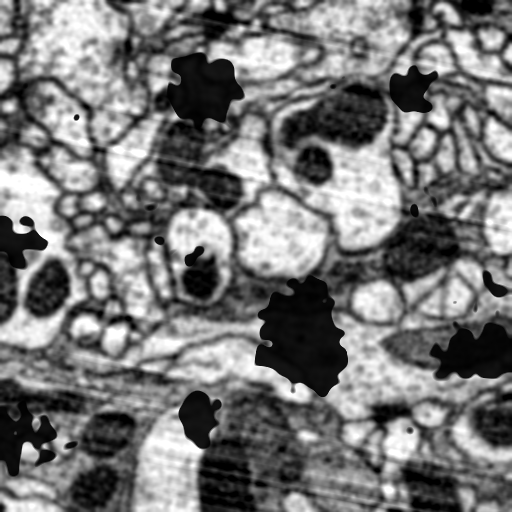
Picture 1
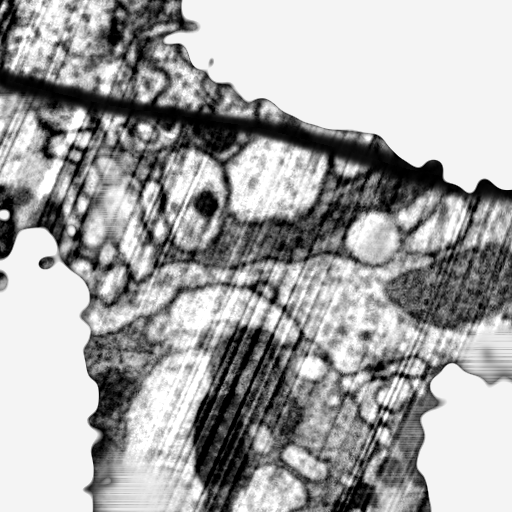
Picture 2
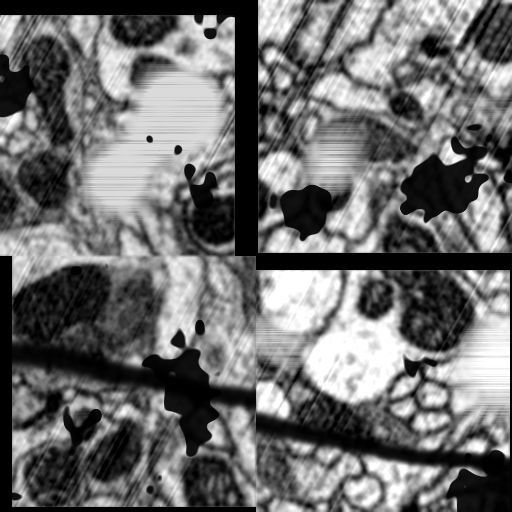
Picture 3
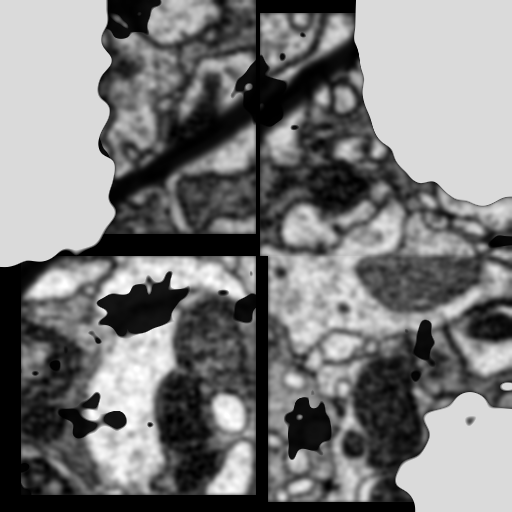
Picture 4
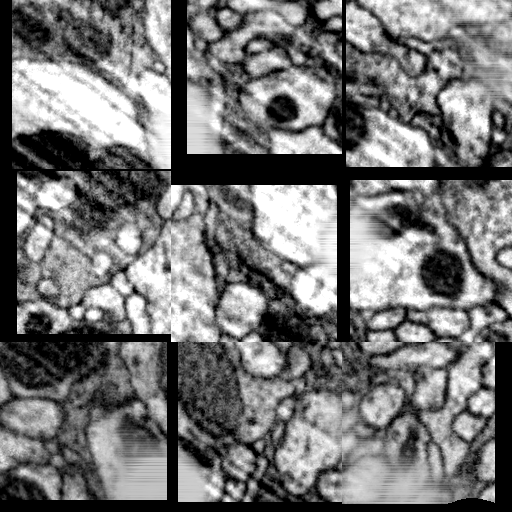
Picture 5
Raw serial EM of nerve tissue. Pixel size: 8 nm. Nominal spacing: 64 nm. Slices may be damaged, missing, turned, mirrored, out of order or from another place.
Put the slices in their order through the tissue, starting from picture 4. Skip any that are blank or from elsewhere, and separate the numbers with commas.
4, 5, 2, 1, 3

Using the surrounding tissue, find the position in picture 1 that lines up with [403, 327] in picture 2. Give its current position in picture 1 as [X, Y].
[410, 376]

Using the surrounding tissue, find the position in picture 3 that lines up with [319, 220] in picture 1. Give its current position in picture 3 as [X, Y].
[331, 320]

